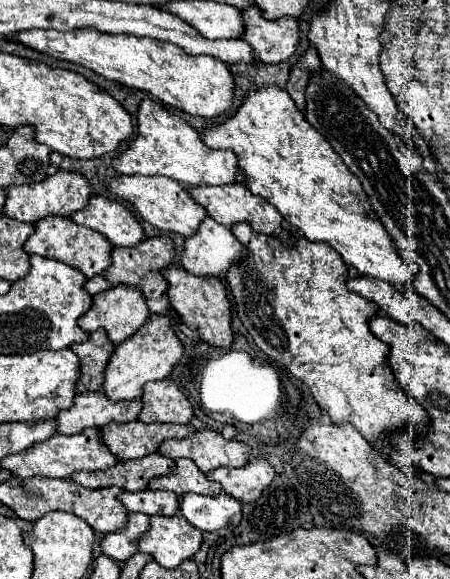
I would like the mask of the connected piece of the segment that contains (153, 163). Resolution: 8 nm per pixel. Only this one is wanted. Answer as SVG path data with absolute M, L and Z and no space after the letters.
M143 99L137 109L137 135L129 147L113 159L113 169L121 175L165 175L181 185L227 185L237 181L237 157L229 149L209 149L199 133L181 117L169 113L161 103Z

